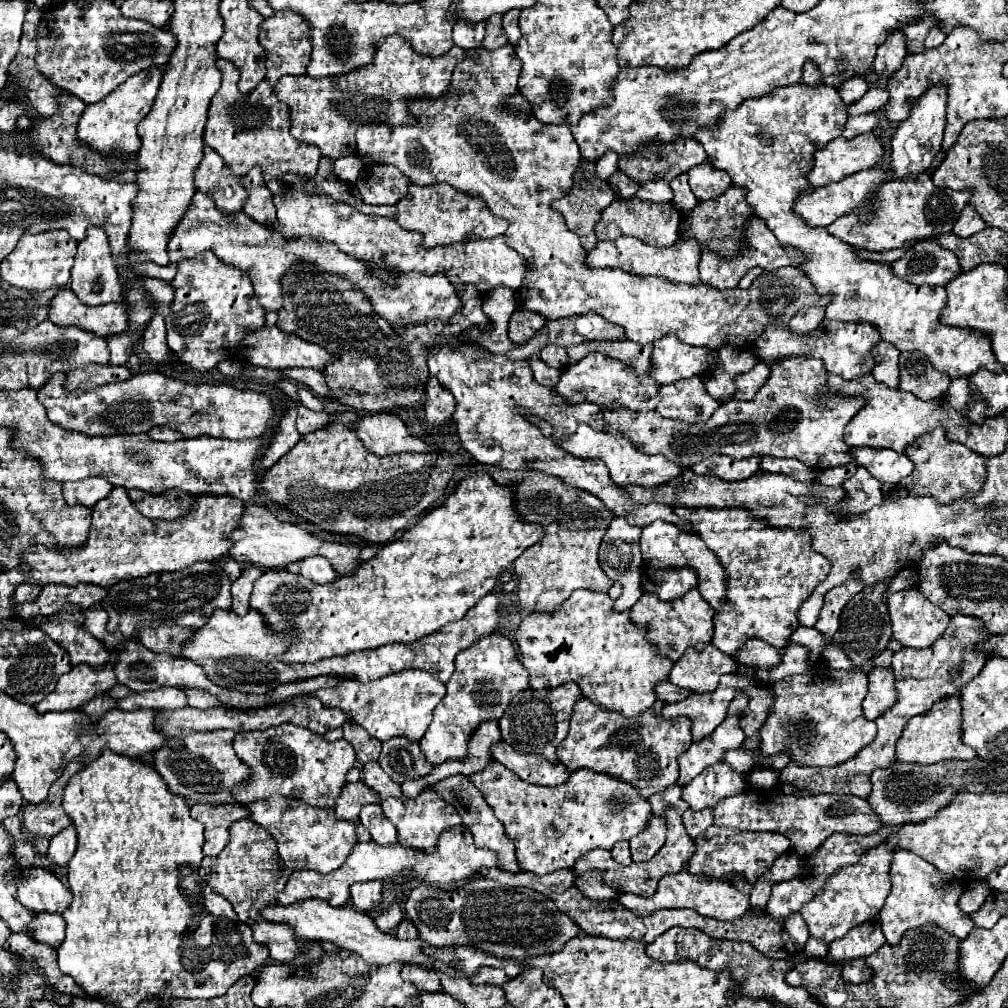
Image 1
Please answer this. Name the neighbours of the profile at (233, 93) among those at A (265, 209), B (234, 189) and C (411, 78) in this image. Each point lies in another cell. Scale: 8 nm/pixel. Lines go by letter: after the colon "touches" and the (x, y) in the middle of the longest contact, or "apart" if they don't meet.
A: touches (261, 170)
B: touches (223, 160)
C: touches (290, 126)

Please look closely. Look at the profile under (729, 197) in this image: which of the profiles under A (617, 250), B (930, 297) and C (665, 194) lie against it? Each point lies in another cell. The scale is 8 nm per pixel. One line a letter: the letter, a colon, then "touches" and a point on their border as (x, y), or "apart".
A: touches (696, 241)
B: touches (745, 197)
C: apart

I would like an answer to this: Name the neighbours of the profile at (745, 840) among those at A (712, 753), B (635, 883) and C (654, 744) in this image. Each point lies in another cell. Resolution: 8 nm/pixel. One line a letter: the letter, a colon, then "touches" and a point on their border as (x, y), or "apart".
A: apart
B: touches (691, 855)
C: apart

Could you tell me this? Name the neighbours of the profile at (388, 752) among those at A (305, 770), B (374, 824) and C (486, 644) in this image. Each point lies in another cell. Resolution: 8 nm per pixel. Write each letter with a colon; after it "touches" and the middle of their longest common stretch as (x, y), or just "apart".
A: apart
B: apart
C: touches (424, 755)

